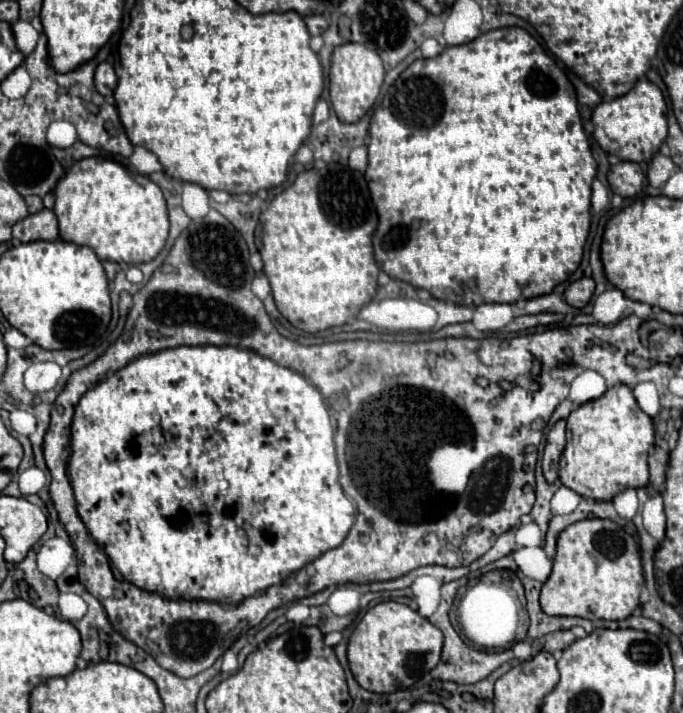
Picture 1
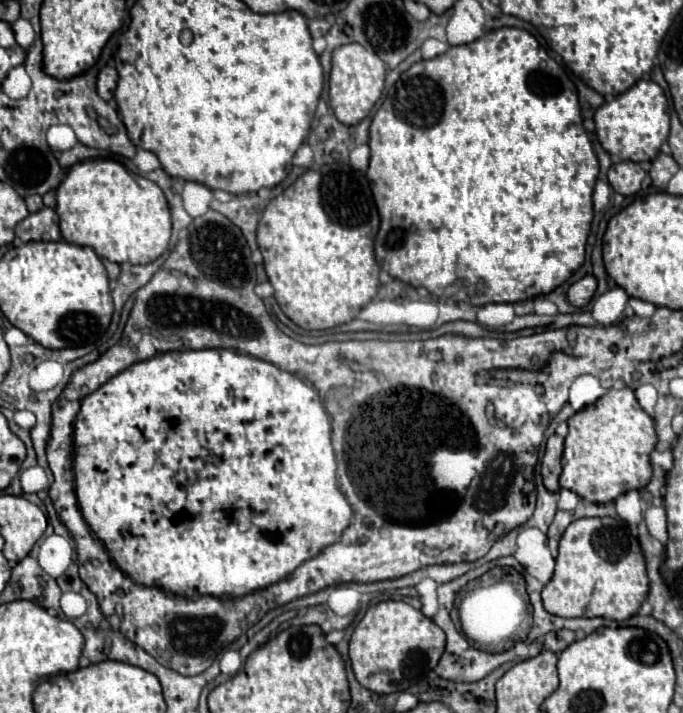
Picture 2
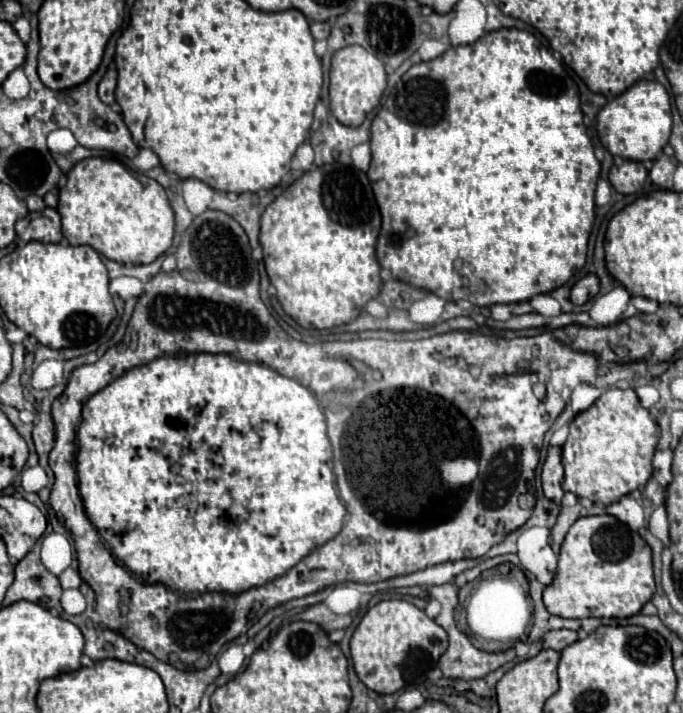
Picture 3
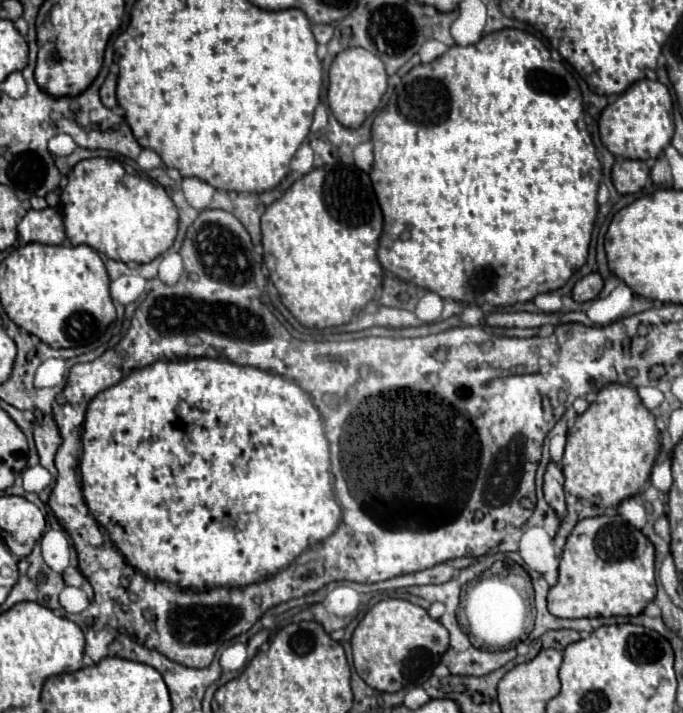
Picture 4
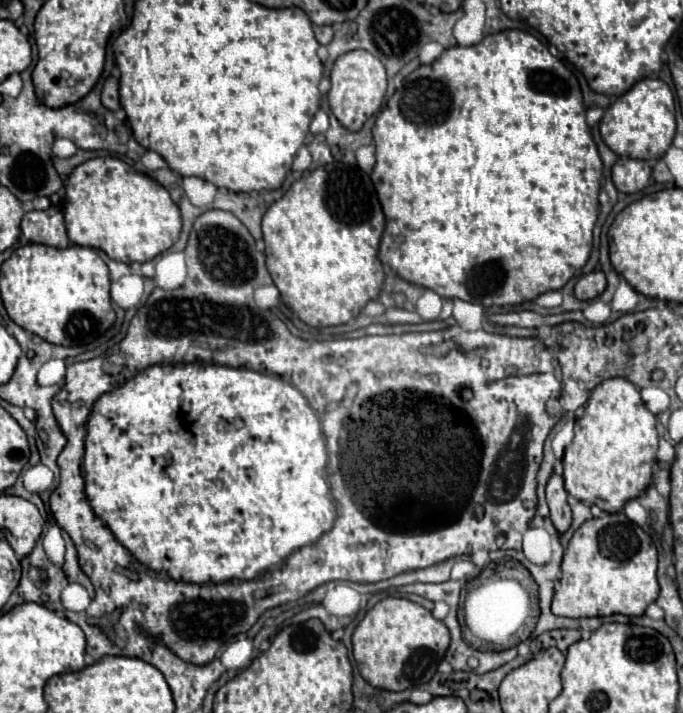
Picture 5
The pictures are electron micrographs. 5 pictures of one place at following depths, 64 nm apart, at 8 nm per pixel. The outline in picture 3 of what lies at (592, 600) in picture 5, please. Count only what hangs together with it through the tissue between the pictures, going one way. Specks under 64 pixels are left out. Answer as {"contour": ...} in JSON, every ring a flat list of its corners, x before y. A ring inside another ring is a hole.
{"contour":[[610,514,576,520,558,556,554,582,544,590,544,604,560,618,630,618,652,598,652,552,638,532]]}

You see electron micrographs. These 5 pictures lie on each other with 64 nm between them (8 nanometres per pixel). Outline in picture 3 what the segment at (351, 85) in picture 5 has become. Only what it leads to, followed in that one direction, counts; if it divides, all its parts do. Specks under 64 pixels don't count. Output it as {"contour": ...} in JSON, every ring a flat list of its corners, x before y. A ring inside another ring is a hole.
{"contour":[[346,46,334,52,330,68,330,110,338,122,360,126,364,118,378,106,386,88,386,70,382,60,360,46]]}

